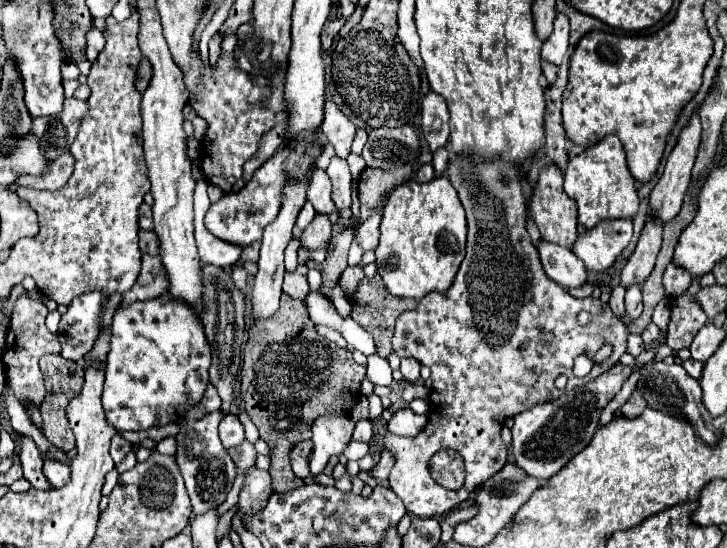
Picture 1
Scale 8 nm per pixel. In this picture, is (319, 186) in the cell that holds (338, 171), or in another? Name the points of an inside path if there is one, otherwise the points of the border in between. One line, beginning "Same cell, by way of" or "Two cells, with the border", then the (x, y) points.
Two cells, with the border (326, 170), (332, 182), (332, 197), (333, 202), (337, 207), (337, 211)

